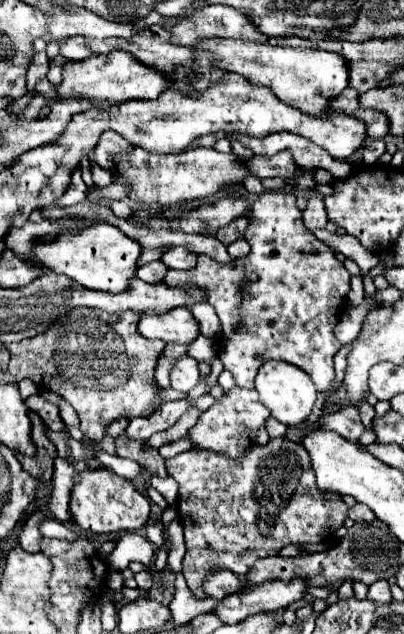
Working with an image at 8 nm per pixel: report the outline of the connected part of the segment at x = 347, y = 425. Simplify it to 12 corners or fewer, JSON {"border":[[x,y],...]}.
{"border":[[354,405],[320,417],[320,427],[358,443],[366,429]]}

